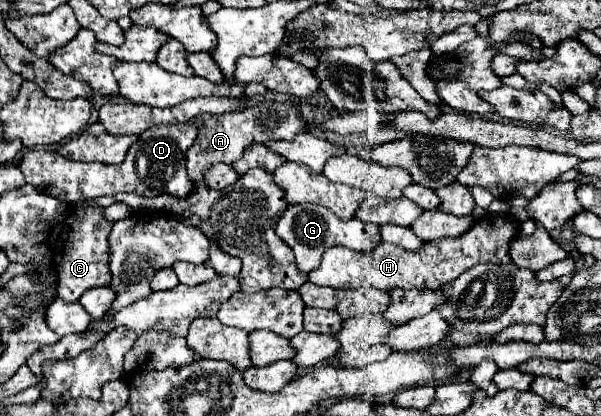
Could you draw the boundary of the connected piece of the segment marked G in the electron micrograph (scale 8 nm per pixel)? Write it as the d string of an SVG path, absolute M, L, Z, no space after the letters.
M291 204L277 222L277 234L295 252L297 268L301 272L311 272L321 264L321 254L331 246L345 246L359 252L369 252L381 242L379 226L361 222L357 216L351 220L337 218L329 208L319 204Z

